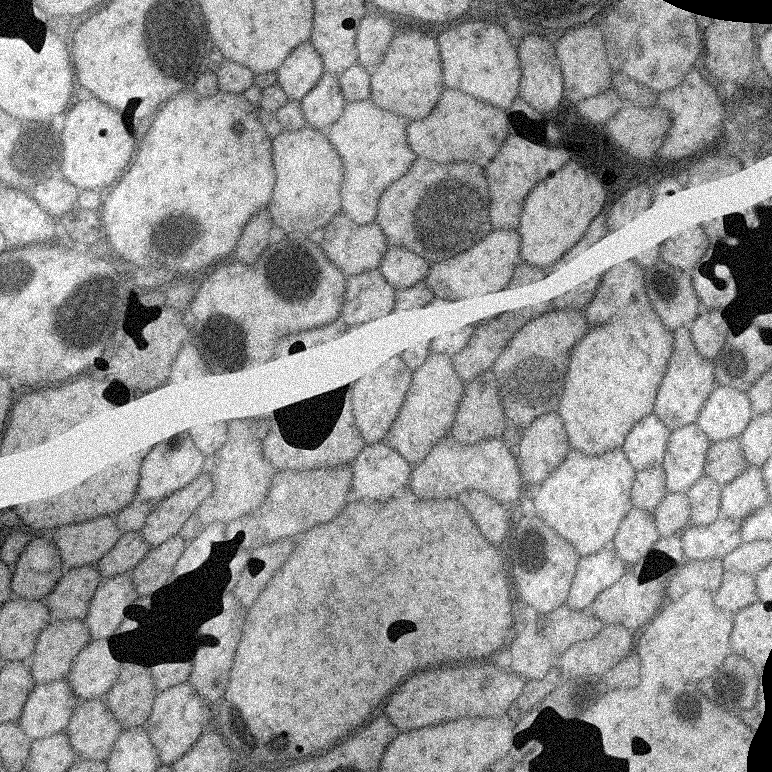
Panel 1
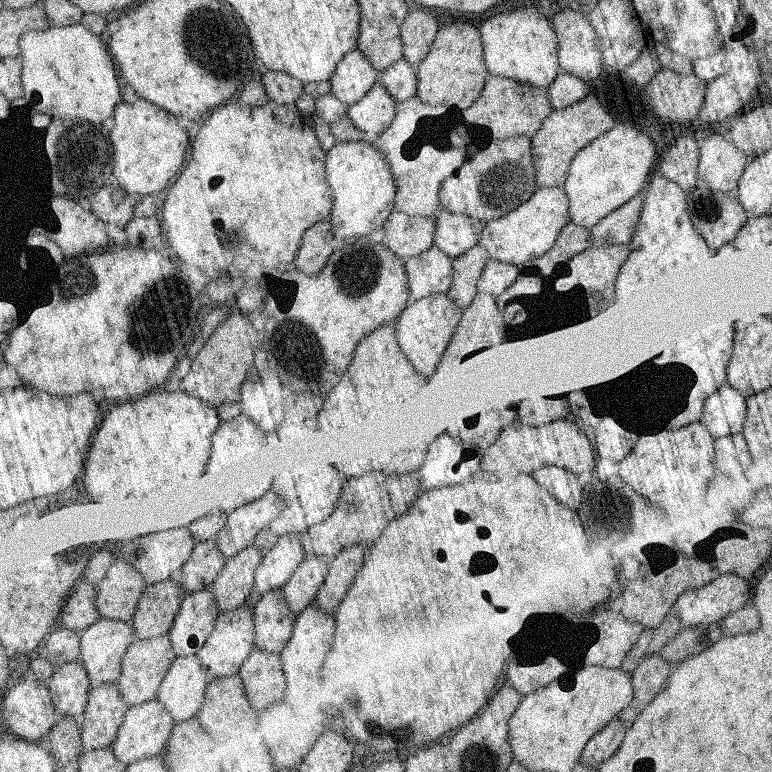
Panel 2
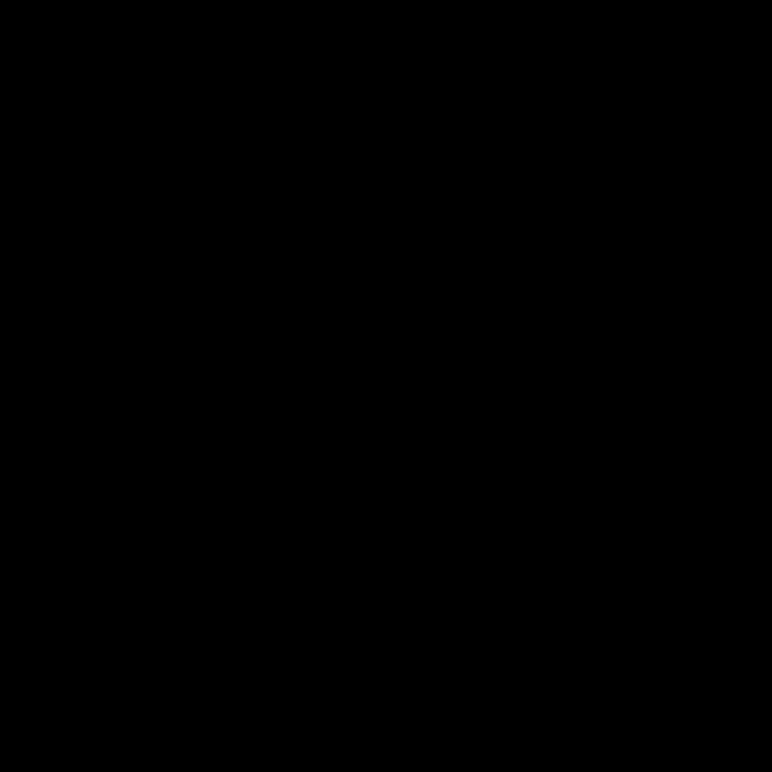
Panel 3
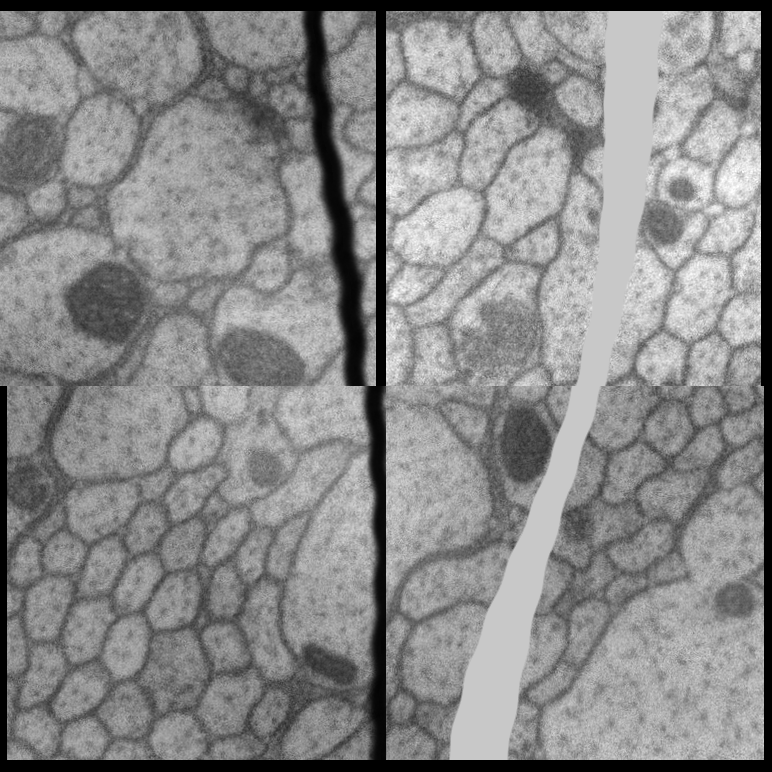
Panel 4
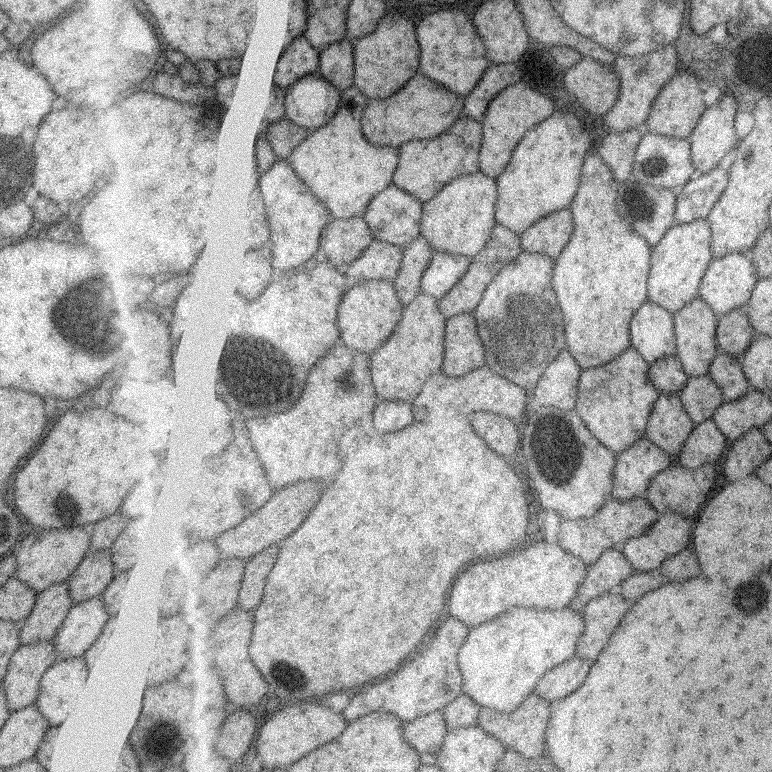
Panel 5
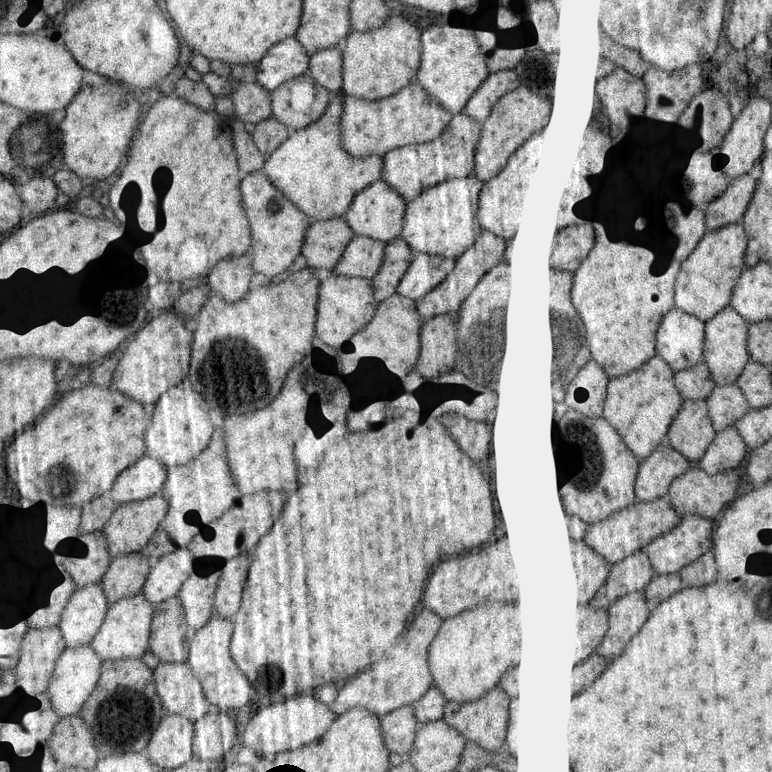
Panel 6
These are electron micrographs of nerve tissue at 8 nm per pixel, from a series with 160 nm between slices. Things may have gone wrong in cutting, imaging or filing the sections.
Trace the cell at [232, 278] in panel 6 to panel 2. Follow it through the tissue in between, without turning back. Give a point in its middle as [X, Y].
[318, 247]

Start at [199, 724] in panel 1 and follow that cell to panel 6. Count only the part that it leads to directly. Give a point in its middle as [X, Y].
[173, 746]

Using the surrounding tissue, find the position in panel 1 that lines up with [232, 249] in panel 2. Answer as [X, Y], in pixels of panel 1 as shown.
[166, 245]

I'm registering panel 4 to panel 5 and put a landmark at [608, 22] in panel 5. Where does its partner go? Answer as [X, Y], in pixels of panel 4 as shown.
[587, 39]

